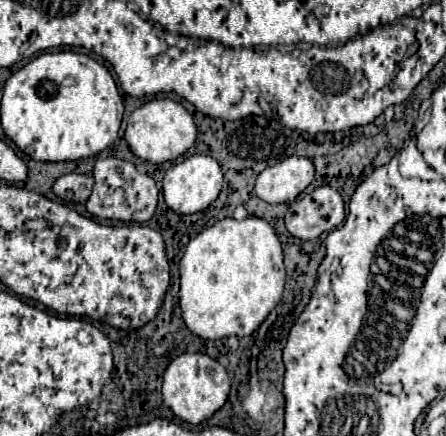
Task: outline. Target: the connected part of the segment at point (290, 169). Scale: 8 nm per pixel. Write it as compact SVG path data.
M290 156L266 168L254 186L260 200L268 204L290 204L314 180L314 164L310 158Z

